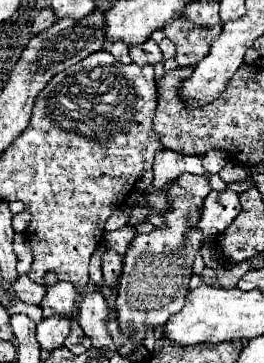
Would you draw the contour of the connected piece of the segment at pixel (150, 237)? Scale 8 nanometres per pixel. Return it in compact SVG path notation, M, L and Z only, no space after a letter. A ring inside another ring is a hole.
M184 172L170 182L166 192L172 194L172 210L168 210L168 214L160 214L164 226L154 228L150 234L136 234L128 246L118 284L116 314L118 324L130 342L142 344L146 326L164 326L164 322L168 322L168 318L184 306L184 298L190 290L188 282L192 278L192 264L204 242L204 234L200 234L200 228L194 226L200 222L200 210L206 194L210 192L208 180L202 178L204 176Z

